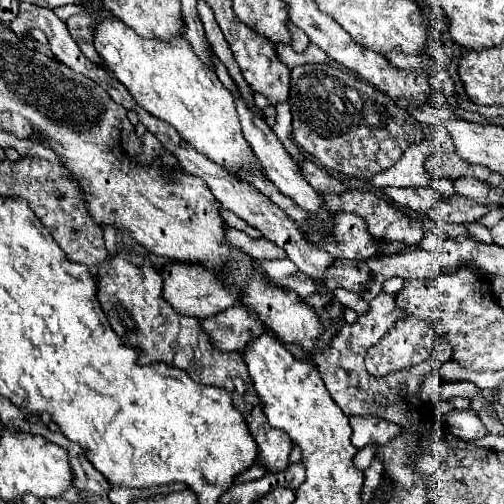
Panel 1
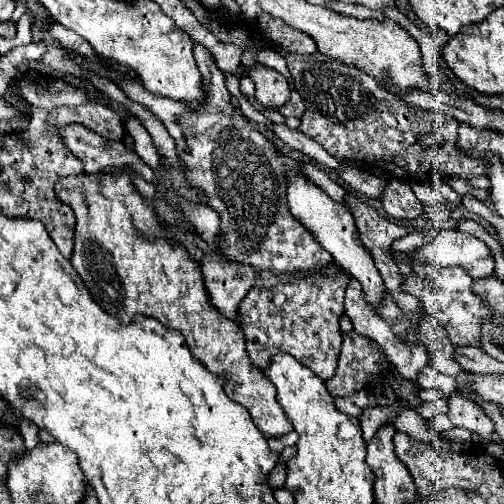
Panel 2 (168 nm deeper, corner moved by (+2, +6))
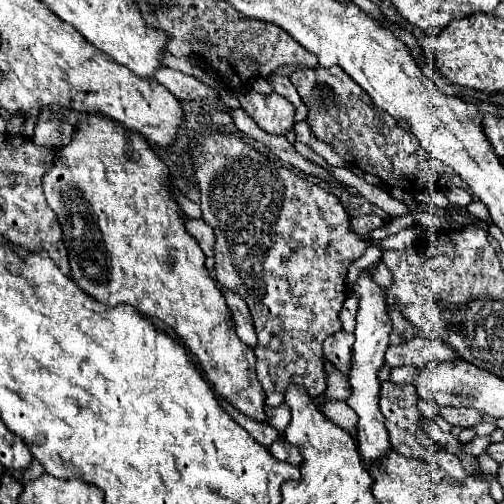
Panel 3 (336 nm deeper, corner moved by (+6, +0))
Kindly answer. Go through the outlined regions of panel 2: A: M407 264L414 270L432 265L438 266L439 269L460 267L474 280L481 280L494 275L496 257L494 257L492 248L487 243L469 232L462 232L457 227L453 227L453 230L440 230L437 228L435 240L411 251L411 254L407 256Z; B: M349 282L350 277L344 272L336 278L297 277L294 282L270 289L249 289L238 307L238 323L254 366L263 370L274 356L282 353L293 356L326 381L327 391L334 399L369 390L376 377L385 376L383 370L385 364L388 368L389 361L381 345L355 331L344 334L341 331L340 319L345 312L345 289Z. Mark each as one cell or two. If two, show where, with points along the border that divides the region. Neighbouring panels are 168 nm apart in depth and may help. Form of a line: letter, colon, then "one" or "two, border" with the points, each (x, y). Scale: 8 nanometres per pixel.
A: one
B: two, border (343, 334), (341, 336), (336, 369), (327, 381)

